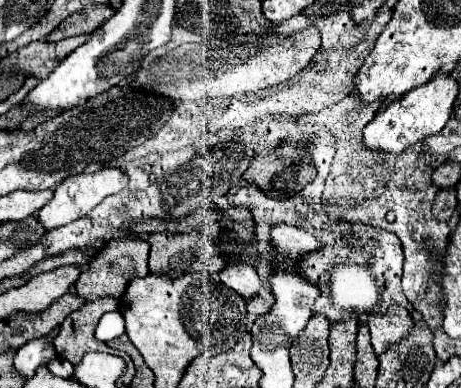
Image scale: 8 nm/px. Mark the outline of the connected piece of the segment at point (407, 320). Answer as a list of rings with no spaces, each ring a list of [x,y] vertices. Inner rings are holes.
[[[395,305],[389,307],[385,313],[371,313],[367,317],[367,327],[371,331],[375,355],[381,357],[391,345],[397,345],[411,333],[413,319],[405,307]]]

